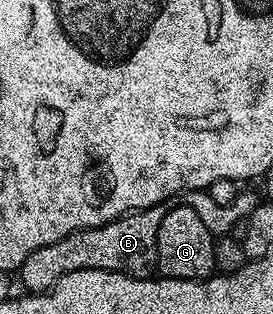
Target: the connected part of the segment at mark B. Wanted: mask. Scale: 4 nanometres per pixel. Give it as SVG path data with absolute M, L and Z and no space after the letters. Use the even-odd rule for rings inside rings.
M169 202L157 203L155 207L131 211L121 219L114 219L102 227L86 227L83 231L74 231L52 245L36 249L25 259L20 268L22 283L26 286L23 288L30 293L48 291L61 275L84 269L122 271L125 275L135 275L137 279L153 276L158 261L160 221L164 221L170 209Z

